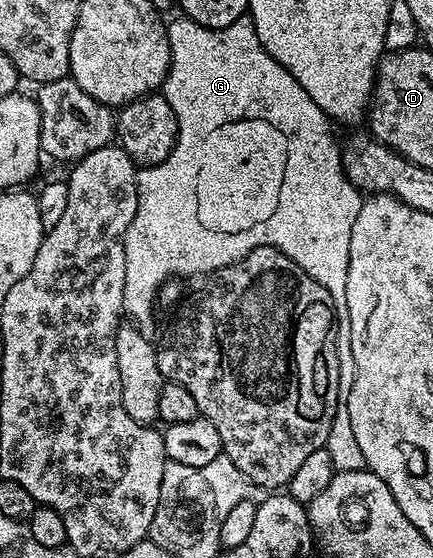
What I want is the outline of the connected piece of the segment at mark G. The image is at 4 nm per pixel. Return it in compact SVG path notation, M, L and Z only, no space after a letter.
M178 16L179 18L170 19L167 22L167 35L169 36L169 44L171 45L171 67L167 69L167 80L161 87L161 93L167 98L169 104L172 105L173 112L176 113L177 128L179 131L176 136L176 143L173 144L173 150L169 154L168 158L163 160L161 164L156 166L144 166L139 170L137 176L137 212L133 216L133 224L129 224L129 228L125 232L123 237L123 243L125 244L125 292L123 293L123 308L128 318L134 325L140 328L147 328L150 324L151 317L155 314L155 298L157 302L157 295L162 291L165 283L172 276L179 276L175 274L203 274L202 276L210 275L212 272L225 268L229 264L233 264L237 260L241 260L249 252L253 252L257 248L262 246L276 246L281 252L285 252L285 256L289 256L302 268L305 272L309 272L309 276L313 276L313 280L317 280L317 284L321 284L321 288L325 288L329 292L333 303L333 309L335 312L335 328L333 331L333 337L335 340L335 351L337 352L337 364L339 365L339 387L337 388L337 412L333 416L333 428L329 432L327 437L326 450L329 452L329 458L333 460L333 468L336 472L357 472L358 470L367 469L365 464L365 456L361 453L361 447L357 445L357 439L353 436L353 423L349 421L349 396L353 393L353 380L357 376L357 364L353 360L353 340L351 339L351 329L349 328L349 303L345 301L345 287L347 281L349 281L349 236L353 236L353 224L357 221L357 212L361 212L365 198L364 195L348 180L345 173L345 158L341 153L339 154L339 146L335 143L335 134L331 131L333 127L332 119L328 118L325 111L321 108L317 108L317 104L313 104L313 96L309 96L309 92L305 92L305 88L301 88L301 84L297 84L297 80L293 80L293 76L289 76L289 72L285 68L281 68L281 64L277 64L277 60L273 60L273 56L269 56L269 52L265 52L265 48L261 44L261 40L257 40L257 32L253 28L250 17L244 16L236 20L233 24L229 24L225 28L209 28L208 26L202 26L197 24L192 18L186 16Z

